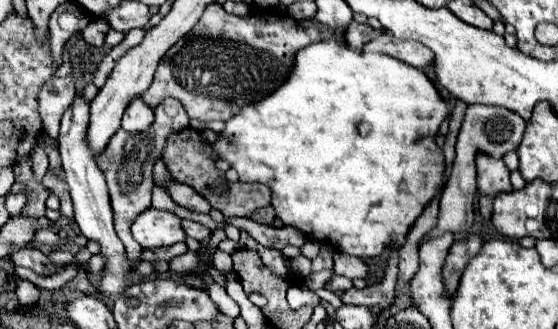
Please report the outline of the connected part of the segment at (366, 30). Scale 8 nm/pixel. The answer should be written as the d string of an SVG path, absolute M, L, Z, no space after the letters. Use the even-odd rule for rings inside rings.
M354 20L350 22L350 26L344 32L344 38L346 38L348 48L352 48L356 52L362 52L362 46L366 42L370 42L372 38L376 38L376 36L378 36L378 32L370 24L358 24Z

